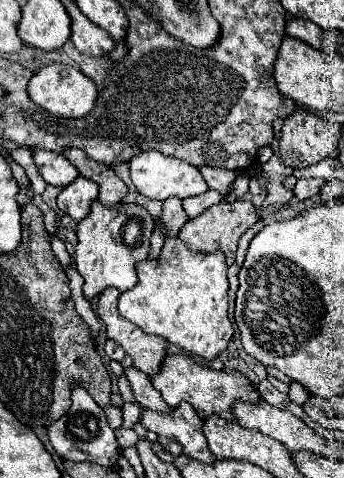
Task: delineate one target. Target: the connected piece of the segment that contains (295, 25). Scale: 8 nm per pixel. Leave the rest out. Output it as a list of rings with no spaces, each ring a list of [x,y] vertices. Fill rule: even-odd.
[[[291,19],[285,27],[285,35],[291,35],[295,39],[301,39],[313,47],[321,47],[321,39],[319,39],[321,27],[307,21],[307,19]]]

